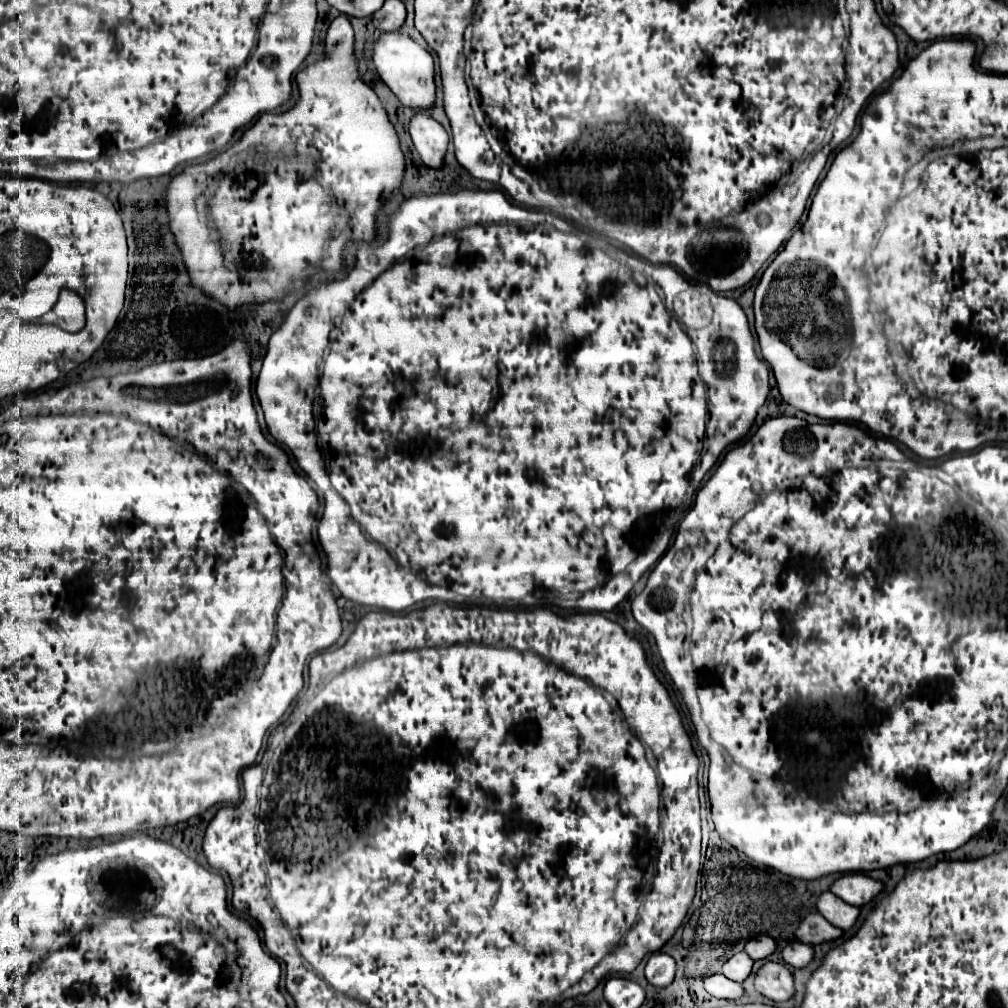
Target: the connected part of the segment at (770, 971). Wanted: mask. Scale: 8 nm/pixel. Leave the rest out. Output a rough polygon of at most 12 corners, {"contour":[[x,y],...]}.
{"contour":[[766,962],[754,976],[754,988],[774,1002],[794,994],[784,964]]}

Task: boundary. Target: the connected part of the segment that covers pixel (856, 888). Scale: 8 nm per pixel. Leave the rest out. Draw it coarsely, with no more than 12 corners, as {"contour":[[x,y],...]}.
{"contour":[[844,874],[830,892],[852,906],[878,896],[882,882],[864,874]]}

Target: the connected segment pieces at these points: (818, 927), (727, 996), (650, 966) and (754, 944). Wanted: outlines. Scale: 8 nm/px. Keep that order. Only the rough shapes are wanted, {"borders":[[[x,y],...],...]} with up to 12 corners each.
{"borders":[[[808,914],[794,938],[804,944],[832,942],[842,930],[824,916]],[[724,974],[704,978],[704,988],[714,998],[736,1000],[742,984]],[[664,952],[646,962],[646,980],[668,986],[674,980],[676,962]],[[760,934],[744,950],[752,960],[764,960],[776,950],[776,940]]]}

